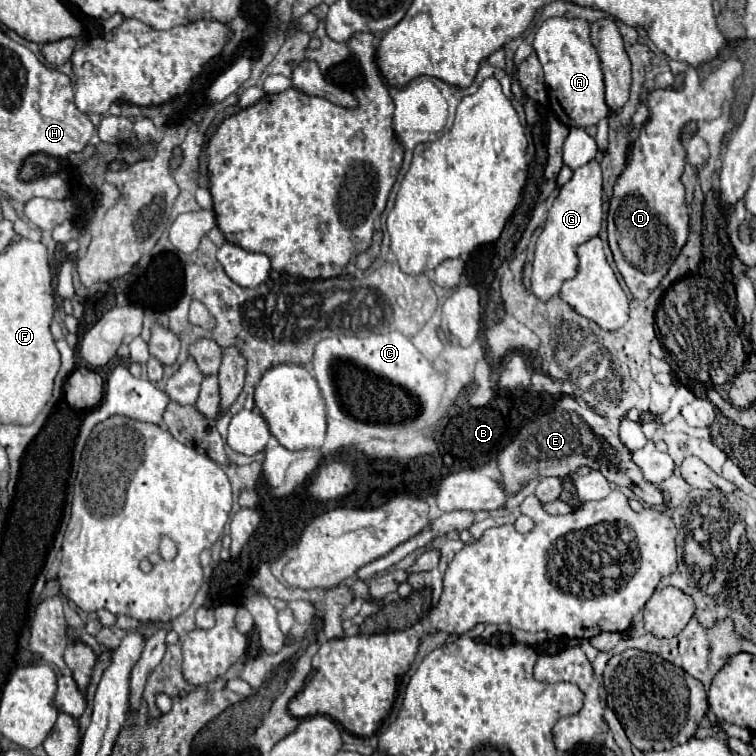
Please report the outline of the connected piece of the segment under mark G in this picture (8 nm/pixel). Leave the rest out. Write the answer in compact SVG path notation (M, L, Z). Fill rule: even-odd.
M595 160L589 164L577 168L573 172L573 178L559 190L559 196L555 198L547 222L543 226L543 232L537 238L535 246L535 258L533 258L533 274L531 274L531 294L537 296L541 302L551 300L559 294L559 288L563 282L575 278L579 268L577 258L577 246L595 238L601 230L601 216L603 216L603 188L601 188L601 168Z

